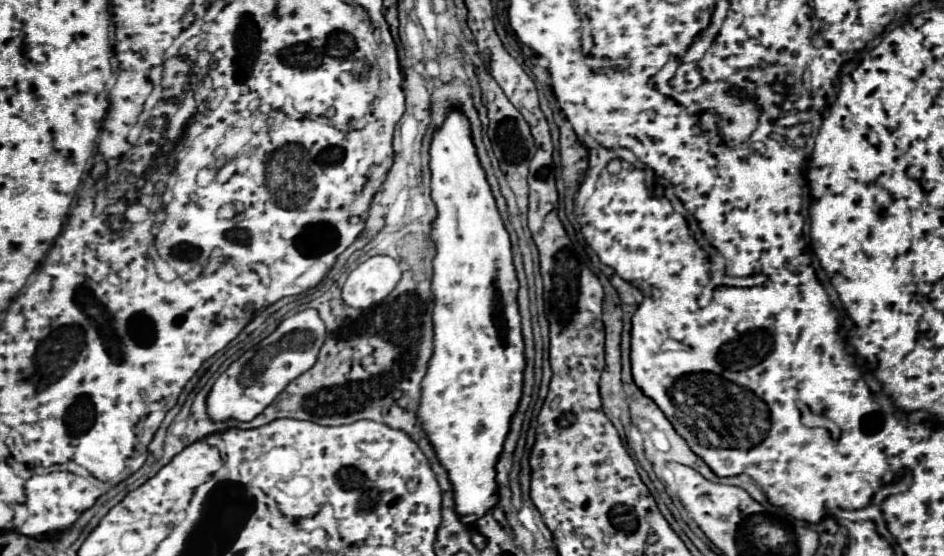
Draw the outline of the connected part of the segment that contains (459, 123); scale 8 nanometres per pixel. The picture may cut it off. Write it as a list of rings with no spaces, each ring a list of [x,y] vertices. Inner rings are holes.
[[[452,111],[442,129],[436,131],[430,145],[432,199],[438,215],[434,219],[432,239],[436,241],[436,259],[432,275],[434,291],[434,355],[422,381],[420,421],[426,433],[446,431],[446,443],[436,455],[448,471],[454,487],[456,511],[464,523],[472,523],[498,503],[498,485],[494,465],[500,457],[502,443],[510,431],[510,417],[518,407],[524,371],[524,341],[520,331],[520,313],[516,303],[518,281],[512,265],[510,237],[498,215],[484,169],[476,157],[470,137],[470,123]]]

